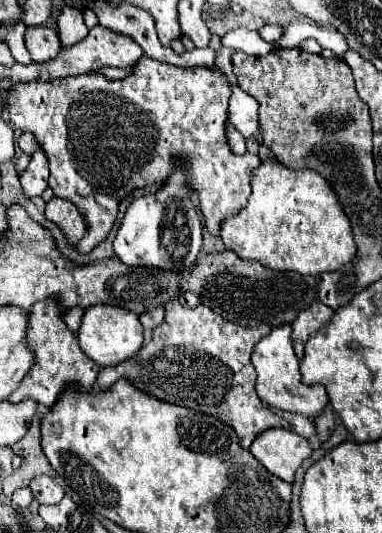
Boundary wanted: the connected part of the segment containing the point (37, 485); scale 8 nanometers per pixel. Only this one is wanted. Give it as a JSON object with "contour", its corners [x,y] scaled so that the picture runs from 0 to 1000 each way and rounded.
{"contour":[[[99,891],[89,895],[89,902],[79,902],[79,921],[89,925],[89,936],[105,944],[105,947],[136,947],[136,944],[152,944],[162,932],[168,932],[168,921],[162,914],[120,895],[120,891]]]}

